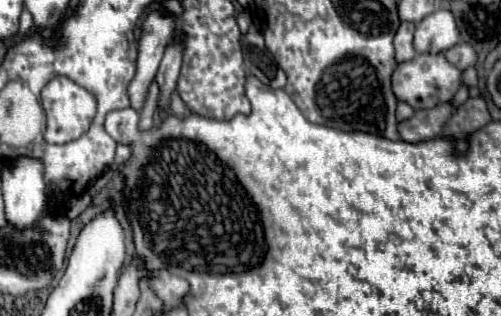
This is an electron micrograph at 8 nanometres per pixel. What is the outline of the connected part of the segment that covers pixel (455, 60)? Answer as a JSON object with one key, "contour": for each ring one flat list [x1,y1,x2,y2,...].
{"contour":[[459,43,459,45,455,45,453,49,447,49,447,51,445,51,445,59,447,59,453,67,457,67,459,71,463,71,463,69,475,65,475,59,477,59,477,57,475,57,475,49,473,49,471,45]]}

